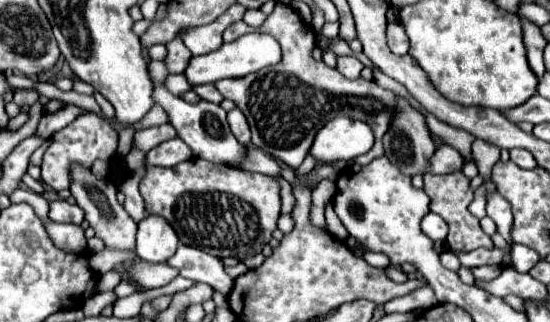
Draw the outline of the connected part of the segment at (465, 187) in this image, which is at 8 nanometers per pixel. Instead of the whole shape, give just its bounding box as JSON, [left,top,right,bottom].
[423,171,493,251]

